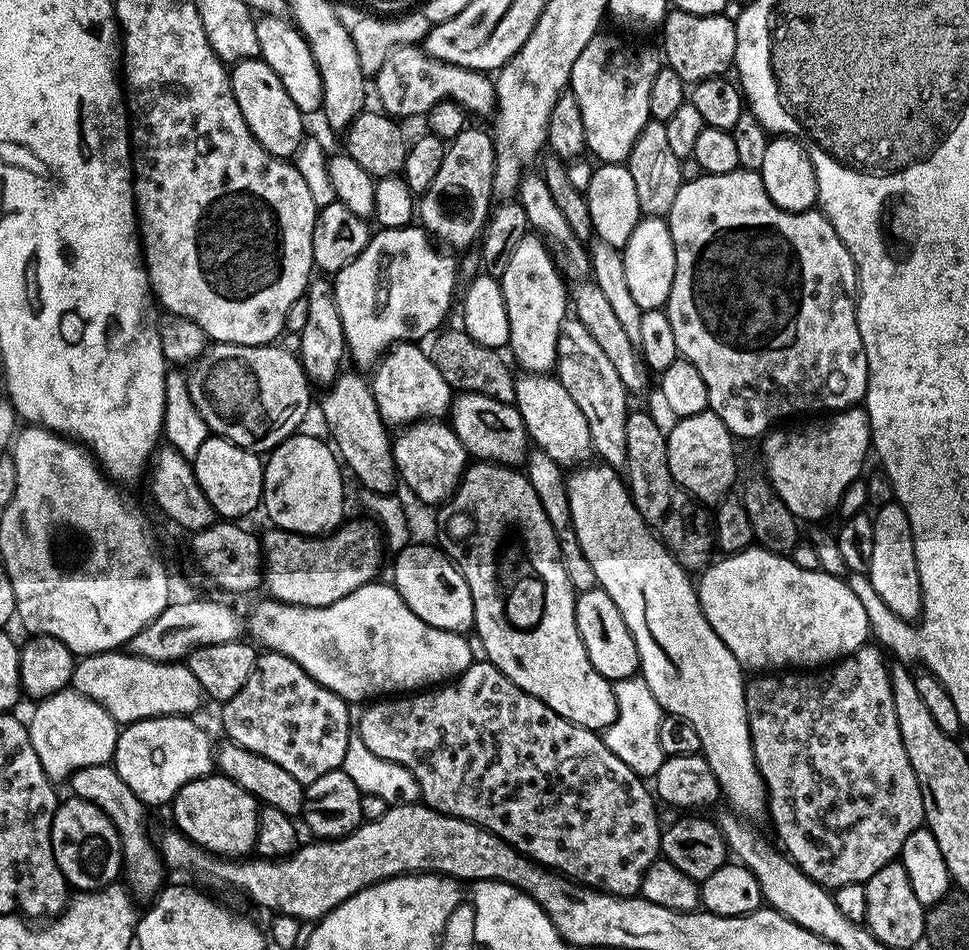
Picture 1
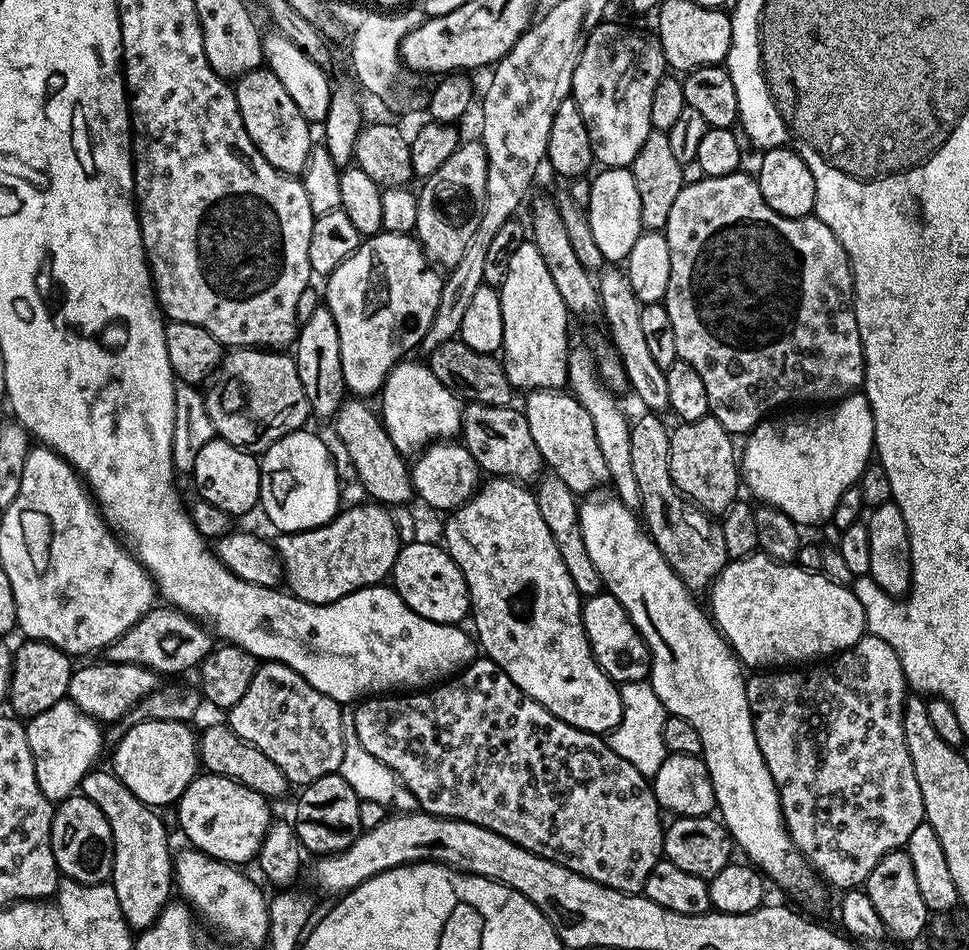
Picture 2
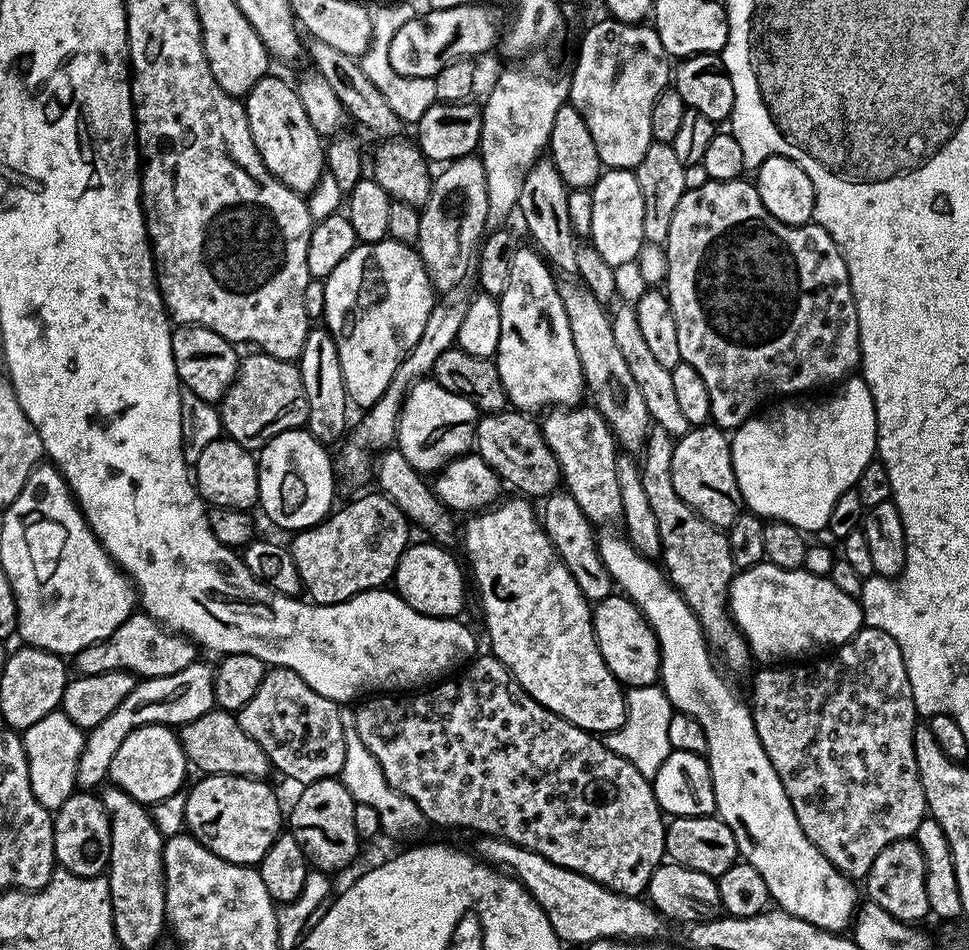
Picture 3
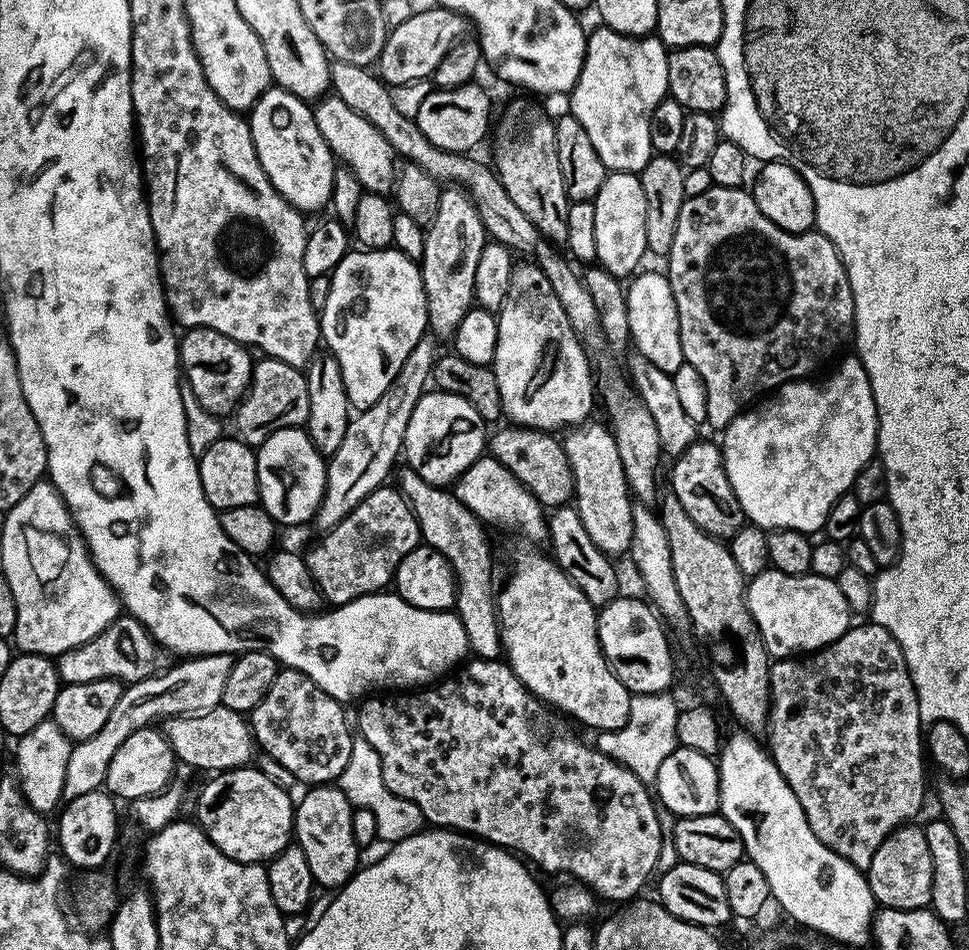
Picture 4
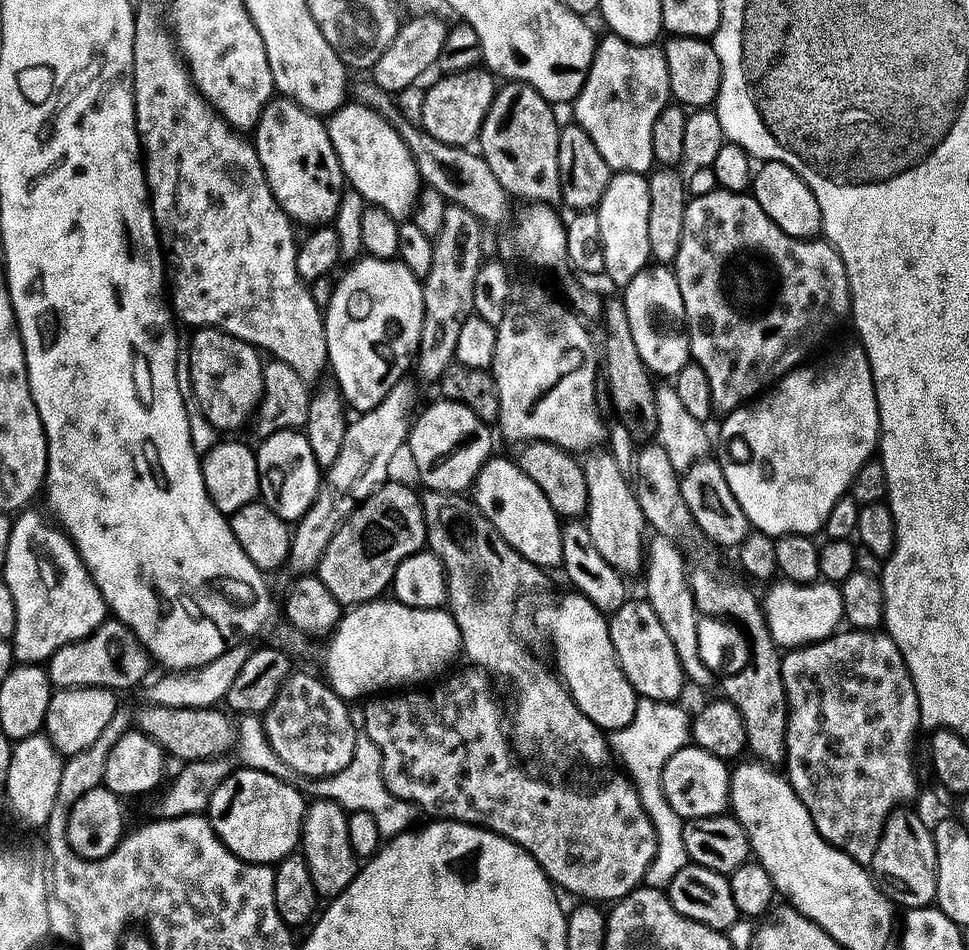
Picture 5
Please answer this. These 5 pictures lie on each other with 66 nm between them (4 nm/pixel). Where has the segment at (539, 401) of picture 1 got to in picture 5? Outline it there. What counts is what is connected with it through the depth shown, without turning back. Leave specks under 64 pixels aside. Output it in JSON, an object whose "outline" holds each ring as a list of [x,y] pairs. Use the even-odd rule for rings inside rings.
{"outline":[[[596,450],[585,455],[582,460],[586,478],[586,498],[588,510],[586,523],[594,547],[621,574],[639,573],[644,566],[646,551],[646,523],[642,507],[638,504],[635,487],[629,477],[618,468],[615,458],[608,450]]]}

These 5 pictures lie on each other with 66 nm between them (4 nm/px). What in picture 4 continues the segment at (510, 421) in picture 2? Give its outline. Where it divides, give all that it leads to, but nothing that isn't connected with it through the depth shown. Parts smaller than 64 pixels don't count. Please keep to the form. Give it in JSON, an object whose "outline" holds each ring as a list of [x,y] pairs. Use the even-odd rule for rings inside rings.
{"outline":[[[507,427],[491,433],[490,455],[502,462],[502,466],[506,466],[506,470],[510,470],[510,474],[514,474],[514,478],[518,478],[518,482],[522,482],[522,486],[526,486],[545,509],[571,505],[576,494],[574,474],[563,443],[555,440],[557,437],[553,433],[540,432],[537,428]]]}

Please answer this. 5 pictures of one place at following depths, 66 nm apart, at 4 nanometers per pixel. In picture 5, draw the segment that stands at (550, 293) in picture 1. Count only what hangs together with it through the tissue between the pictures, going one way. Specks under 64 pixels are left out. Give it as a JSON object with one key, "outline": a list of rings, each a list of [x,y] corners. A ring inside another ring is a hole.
{"outline":[[[524,280],[513,283],[510,290],[510,298],[506,306],[506,314],[502,314],[502,322],[496,325],[496,349],[490,369],[492,376],[498,386],[498,398],[500,399],[500,419],[498,421],[498,432],[508,440],[520,440],[519,442],[531,442],[533,440],[545,440],[551,444],[557,444],[559,448],[565,448],[573,454],[588,454],[599,449],[607,441],[609,429],[604,424],[602,411],[600,410],[596,392],[596,380],[598,384],[598,348],[592,345],[592,336],[584,329],[585,321],[572,310],[563,299],[555,300],[546,289],[532,280]]]}

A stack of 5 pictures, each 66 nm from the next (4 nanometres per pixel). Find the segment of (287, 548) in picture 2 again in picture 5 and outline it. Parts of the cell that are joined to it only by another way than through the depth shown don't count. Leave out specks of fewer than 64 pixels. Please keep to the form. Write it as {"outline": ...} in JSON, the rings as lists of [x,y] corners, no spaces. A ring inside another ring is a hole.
{"outline":[[[385,482],[379,490],[370,494],[355,510],[348,515],[348,520],[342,522],[338,534],[330,538],[330,546],[326,546],[326,554],[322,554],[318,575],[320,581],[334,594],[334,598],[342,606],[366,604],[385,595],[386,589],[394,578],[394,570],[410,554],[421,551],[428,539],[424,511],[420,505],[420,496],[412,488],[404,484]]]}

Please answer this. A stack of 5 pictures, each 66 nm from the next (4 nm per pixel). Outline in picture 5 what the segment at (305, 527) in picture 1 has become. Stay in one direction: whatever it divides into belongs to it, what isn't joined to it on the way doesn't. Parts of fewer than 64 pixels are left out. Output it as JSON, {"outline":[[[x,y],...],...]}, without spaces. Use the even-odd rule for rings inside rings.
{"outline":[[[299,429],[276,431],[265,437],[257,447],[260,493],[263,502],[287,522],[295,522],[309,509],[320,488],[322,470],[311,451],[310,442]]]}

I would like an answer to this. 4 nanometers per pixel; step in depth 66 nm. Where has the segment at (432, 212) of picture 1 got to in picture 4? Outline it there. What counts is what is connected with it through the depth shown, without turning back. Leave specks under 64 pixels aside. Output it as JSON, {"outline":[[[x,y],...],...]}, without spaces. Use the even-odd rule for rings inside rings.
{"outline":[[[448,186],[441,191],[438,214],[434,214],[434,222],[426,226],[424,237],[426,246],[418,263],[428,307],[428,332],[437,341],[451,341],[458,330],[458,322],[462,322],[469,308],[473,307],[476,298],[474,273],[478,271],[478,258],[486,243],[482,218],[463,187]]]}

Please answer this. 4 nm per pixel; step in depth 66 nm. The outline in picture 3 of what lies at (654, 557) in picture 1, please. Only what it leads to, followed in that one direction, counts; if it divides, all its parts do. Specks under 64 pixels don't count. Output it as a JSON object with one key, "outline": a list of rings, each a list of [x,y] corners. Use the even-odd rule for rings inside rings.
{"outline":[[[616,530],[605,531],[608,533],[599,537],[600,557],[612,576],[615,587],[640,607],[640,612],[654,630],[660,647],[658,683],[670,698],[673,709],[694,717],[706,734],[706,759],[716,795],[715,815],[724,820],[726,826],[730,826],[738,842],[743,863],[754,866],[754,870],[762,874],[771,903],[779,911],[788,912],[814,926],[825,928],[827,932],[843,933],[851,925],[858,907],[856,888],[852,885],[855,883],[838,871],[830,858],[826,858],[826,854],[822,854],[822,850],[818,850],[818,846],[814,846],[814,842],[806,838],[802,826],[798,826],[798,814],[794,814],[794,806],[790,806],[790,798],[786,798],[782,778],[778,778],[778,770],[770,766],[770,758],[766,758],[766,750],[762,750],[762,742],[752,721],[752,709],[745,701],[743,704],[739,694],[728,685],[729,677],[718,667],[708,642],[704,639],[698,618],[690,610],[690,606],[676,591],[663,567],[655,559],[642,555],[619,531],[612,531]]]}

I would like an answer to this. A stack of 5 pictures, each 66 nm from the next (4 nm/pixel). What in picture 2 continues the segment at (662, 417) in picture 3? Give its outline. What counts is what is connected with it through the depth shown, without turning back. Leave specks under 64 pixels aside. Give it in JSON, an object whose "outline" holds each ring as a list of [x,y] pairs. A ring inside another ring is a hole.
{"outline":[[[620,266],[605,267],[599,273],[598,287],[602,317],[604,316],[608,322],[608,330],[612,334],[610,342],[620,355],[629,389],[632,392],[636,391],[637,398],[644,403],[643,407],[647,411],[663,413],[662,410],[665,411],[670,402],[669,387],[666,386],[666,370],[658,366],[658,362],[654,362],[650,354],[646,337],[642,331],[642,305],[630,286],[627,271]]]}

